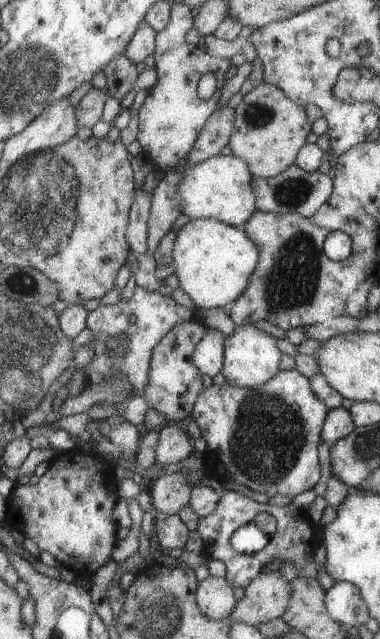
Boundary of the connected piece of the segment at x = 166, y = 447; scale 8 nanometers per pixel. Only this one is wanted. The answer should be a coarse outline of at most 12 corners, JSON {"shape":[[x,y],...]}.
{"shape":[[166,422],[156,430],[155,460],[161,467],[191,453],[183,429]]}

